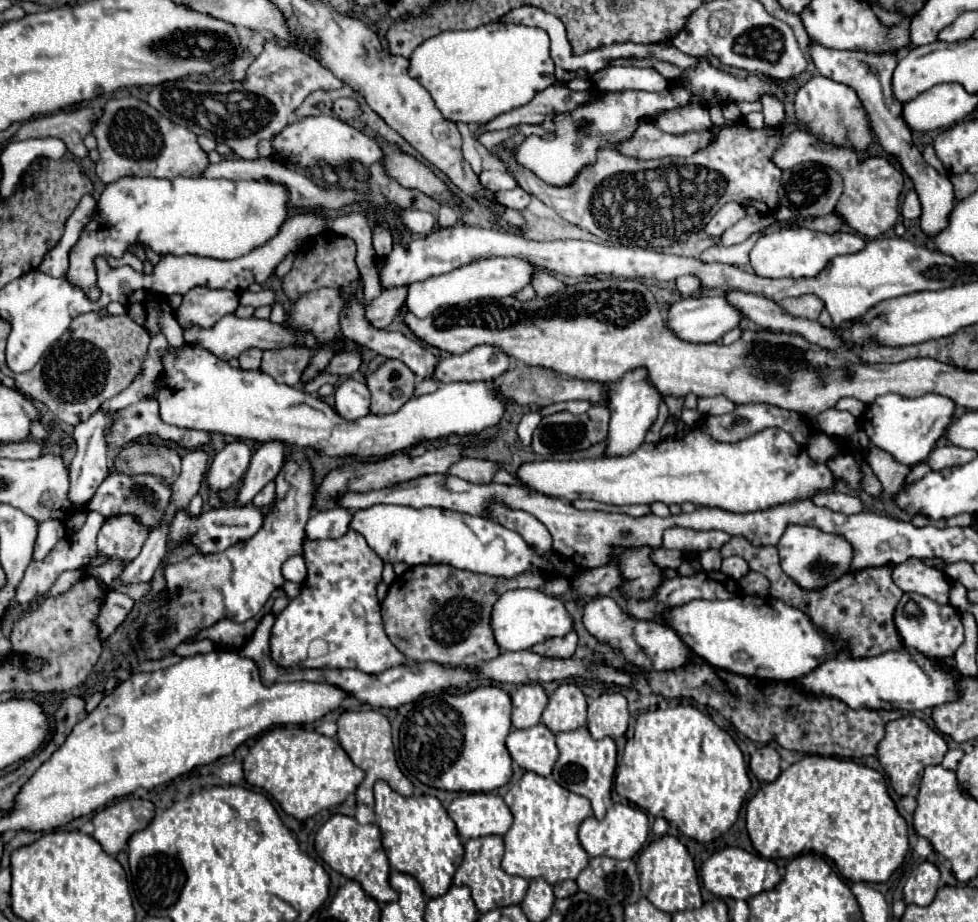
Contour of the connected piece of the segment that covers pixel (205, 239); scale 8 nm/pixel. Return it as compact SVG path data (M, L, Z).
M121 178L105 188L99 198L93 220L85 226L83 238L71 248L69 254L69 280L77 286L91 288L89 266L93 266L95 256L115 256L121 258L135 242L147 244L157 254L195 254L217 260L239 258L253 248L263 246L281 230L287 220L289 188L281 182L267 180L209 180L209 178Z

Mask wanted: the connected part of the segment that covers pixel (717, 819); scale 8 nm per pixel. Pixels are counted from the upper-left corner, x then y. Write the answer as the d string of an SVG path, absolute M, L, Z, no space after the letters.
M675 706L665 710L643 712L637 716L635 736L627 740L621 764L615 774L615 790L621 798L629 800L651 816L661 816L675 824L685 836L697 842L711 842L725 834L737 820L745 794L751 782L739 746L721 730L709 716L701 714L695 706Z

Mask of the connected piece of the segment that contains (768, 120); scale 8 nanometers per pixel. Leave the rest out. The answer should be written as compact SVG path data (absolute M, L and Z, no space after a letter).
M763 94L761 96L761 104L763 104L763 116L765 116L765 124L767 126L783 126L785 124L785 110L783 104L771 96L771 94Z

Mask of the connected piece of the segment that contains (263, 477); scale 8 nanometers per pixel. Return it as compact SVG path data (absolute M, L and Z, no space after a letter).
M281 442L261 444L257 448L257 452L251 458L249 470L243 476L243 482L239 486L239 492L237 492L237 504L239 506L251 504L251 500L257 496L257 492L267 482L275 480L275 476L281 470L283 458L285 458L285 446Z

